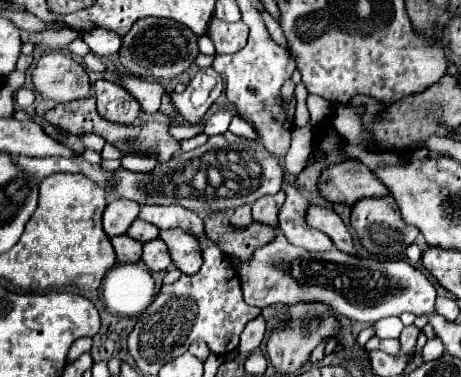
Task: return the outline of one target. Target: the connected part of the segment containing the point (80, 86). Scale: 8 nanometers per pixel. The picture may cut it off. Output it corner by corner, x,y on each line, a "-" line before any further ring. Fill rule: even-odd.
61,51
45,53
33,69
35,89
57,103
89,97
91,83
83,65

